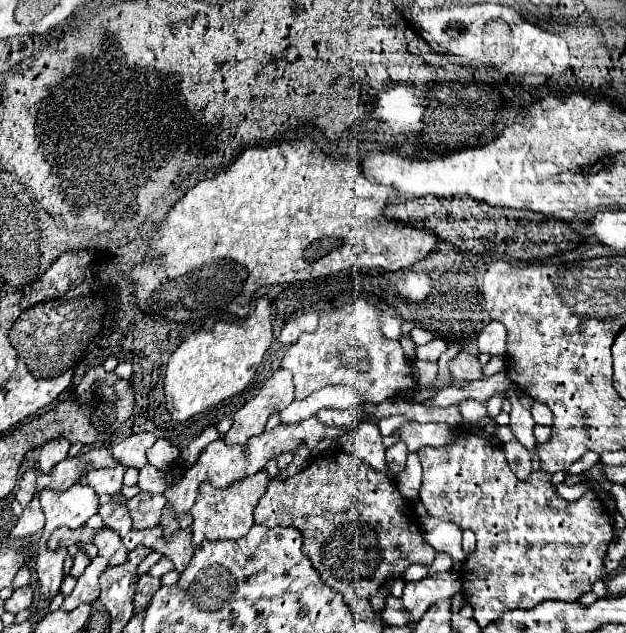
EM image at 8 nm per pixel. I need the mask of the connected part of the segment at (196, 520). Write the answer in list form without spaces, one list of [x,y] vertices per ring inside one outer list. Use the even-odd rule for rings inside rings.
[[[263,469],[251,477],[245,477],[243,481],[237,481],[225,489],[215,489],[209,483],[199,485],[199,495],[193,505],[191,517],[193,517],[193,549],[199,549],[203,541],[221,541],[221,539],[237,539],[247,535],[247,531],[253,525],[253,509],[257,507],[259,499],[265,495],[269,487],[269,473]]]

